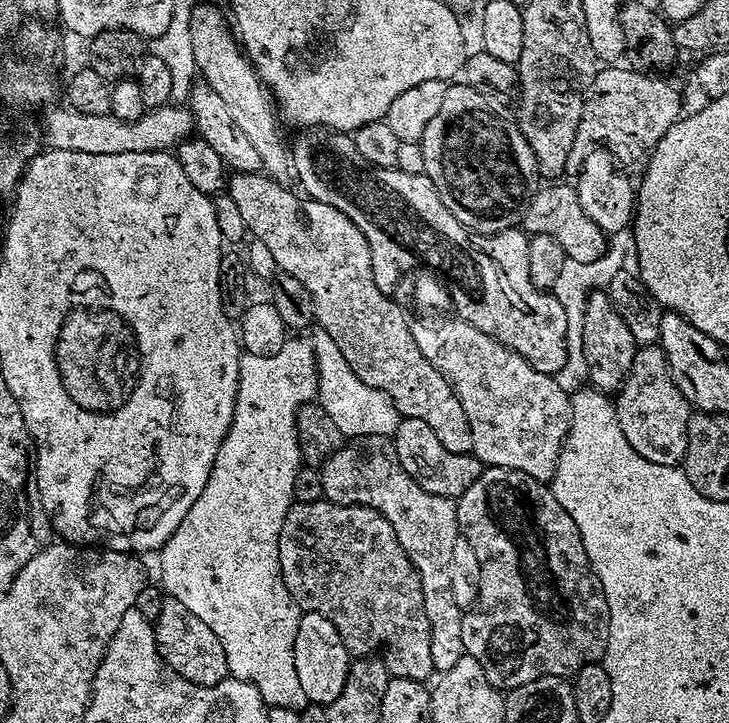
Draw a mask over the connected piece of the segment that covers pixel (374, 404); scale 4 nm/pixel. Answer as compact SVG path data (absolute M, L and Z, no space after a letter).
M321 328L315 329L315 331L315 334L312 334L311 342L312 349L315 352L316 381L319 388L316 400L320 407L326 410L326 414L333 419L334 426L338 427L340 434L346 438L355 438L357 436L387 436L390 438L394 436L402 417L394 406L393 400L384 391L367 386L362 382L354 374L354 370L350 369L350 364L346 362L346 358L343 357L334 340Z

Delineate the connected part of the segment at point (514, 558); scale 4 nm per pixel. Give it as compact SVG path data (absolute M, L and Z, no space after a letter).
M485 467L455 505L460 536L474 546L478 566L482 566L478 598L462 616L462 646L480 663L489 682L507 690L543 676L571 678L582 666L603 661L610 622L606 594L582 546L574 518L562 510L551 487L518 470Z

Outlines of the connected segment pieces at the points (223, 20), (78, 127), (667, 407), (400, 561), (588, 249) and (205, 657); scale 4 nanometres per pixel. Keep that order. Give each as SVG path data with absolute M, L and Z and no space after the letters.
M197 2L190 14L190 46L194 48L199 79L226 101L234 122L238 122L254 145L261 169L279 184L287 185L288 179L291 181L294 176L289 145L280 141L276 124L268 113L266 90L256 75L256 69L246 59L237 33L230 27L229 17L225 13L224 16L214 5L204 2Z
M171 102L162 108L154 108L145 111L142 118L137 120L119 120L112 115L82 114L70 106L52 106L47 109L48 114L44 118L44 140L49 149L70 150L82 154L122 154L123 152L162 152L171 149L193 135L194 123L192 114L187 107L177 106Z
M640 346L628 371L628 377L614 396L618 422L626 442L650 462L679 465L688 449L688 399L674 386L668 372L664 349L659 346Z
M325 499L305 504L293 503L282 522L282 530L278 538L278 558L280 559L280 573L284 579L284 585L286 590L290 590L296 605L304 612L322 614L322 618L330 618L330 622L334 622L334 630L338 630L338 634L346 646L349 657L359 658L379 653L389 677L392 678L410 678L424 682L429 679L428 675L433 675L434 669L430 658L430 622L426 618L422 582L418 578L406 550L402 550L402 546L398 542L398 538L394 534L394 526L390 526L390 522L386 522L386 518L377 508L367 508L361 504L335 504Z
M548 182L537 187L536 193L528 199L528 206L524 209L523 231L532 236L554 238L554 242L558 242L558 246L562 246L567 258L577 262L593 262L606 249L605 232L583 212L575 187L571 183L560 183L564 182Z
M165 599L162 610L154 622L154 638L158 654L182 678L194 682L198 686L214 686L218 682L229 679L230 673L226 662L226 650L222 650L222 642L218 642L218 634L198 618L198 614L190 614L182 602Z

